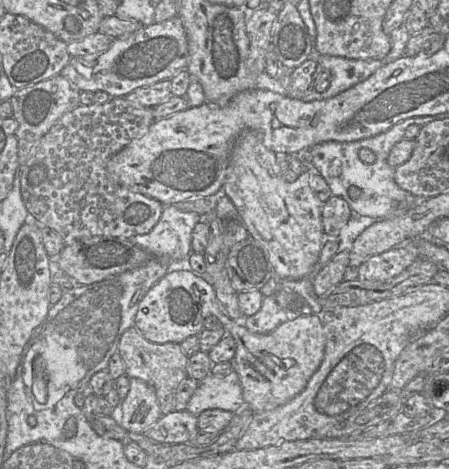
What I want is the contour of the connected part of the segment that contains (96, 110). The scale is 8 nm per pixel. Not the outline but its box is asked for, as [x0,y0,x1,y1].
[20,97,163,245]

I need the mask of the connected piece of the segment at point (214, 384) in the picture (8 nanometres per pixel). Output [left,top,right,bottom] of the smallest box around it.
[186,370,245,415]

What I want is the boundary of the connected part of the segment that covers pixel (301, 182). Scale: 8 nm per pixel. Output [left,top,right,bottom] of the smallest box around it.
[222,131,324,279]

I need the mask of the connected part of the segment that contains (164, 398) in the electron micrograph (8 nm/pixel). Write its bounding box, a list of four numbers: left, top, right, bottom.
[118,326,188,415]

